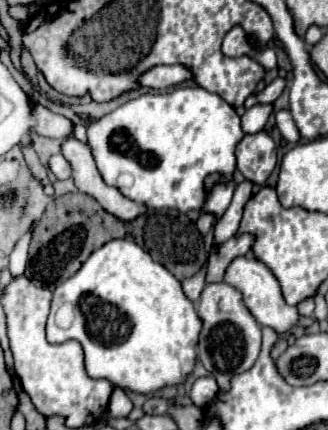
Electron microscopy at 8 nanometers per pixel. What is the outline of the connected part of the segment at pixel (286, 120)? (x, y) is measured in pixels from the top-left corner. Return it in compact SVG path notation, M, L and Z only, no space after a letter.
M278 111L278 113L276 113L276 125L278 125L282 137L284 137L288 143L298 143L298 141L300 141L300 133L298 133L298 129L296 129L296 123L294 123L290 111Z

